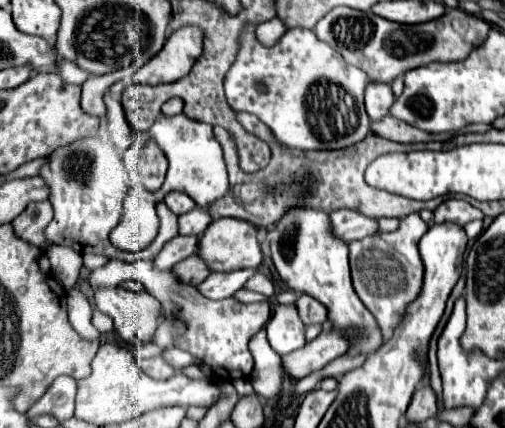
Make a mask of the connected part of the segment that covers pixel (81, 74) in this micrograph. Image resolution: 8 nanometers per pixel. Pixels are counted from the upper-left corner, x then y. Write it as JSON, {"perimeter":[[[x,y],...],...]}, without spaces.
{"perimeter":[[[63,58],[58,59],[56,73],[59,77],[63,77],[63,81],[75,83],[75,85],[81,85],[81,83],[89,77],[89,75],[75,65],[75,63]]]}

